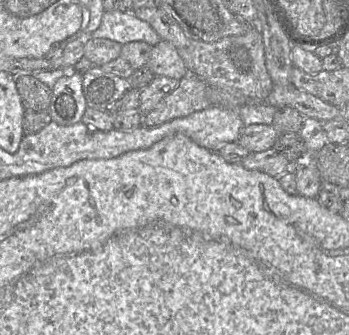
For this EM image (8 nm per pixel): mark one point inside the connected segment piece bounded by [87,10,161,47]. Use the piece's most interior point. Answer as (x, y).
(123, 27)

